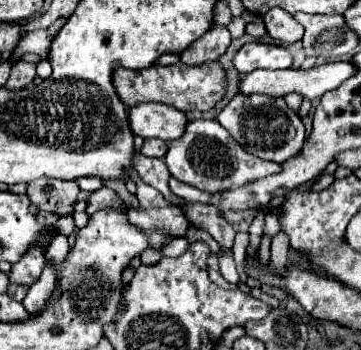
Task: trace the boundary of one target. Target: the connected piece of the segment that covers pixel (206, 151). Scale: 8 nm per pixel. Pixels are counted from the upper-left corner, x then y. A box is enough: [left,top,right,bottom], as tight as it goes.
[164,120,280,192]

